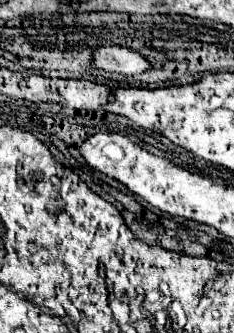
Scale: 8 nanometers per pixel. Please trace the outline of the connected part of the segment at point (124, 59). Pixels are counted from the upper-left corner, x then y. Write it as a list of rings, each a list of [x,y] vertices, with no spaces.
[[[106,45],[106,47],[96,49],[94,65],[98,69],[120,73],[126,77],[136,77],[148,69],[148,61],[142,55],[124,47],[116,47],[116,45]]]

